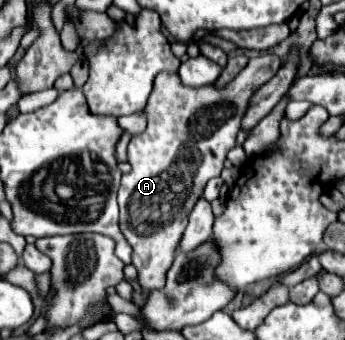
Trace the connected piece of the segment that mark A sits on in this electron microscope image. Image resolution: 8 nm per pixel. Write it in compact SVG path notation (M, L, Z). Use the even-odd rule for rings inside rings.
M262 53L258 57L252 57L250 63L238 73L236 79L232 79L226 87L218 89L216 85L190 89L184 87L178 81L178 73L162 71L154 79L154 89L148 97L146 107L142 113L146 115L146 129L130 139L128 145L128 163L132 165L132 171L122 175L120 189L118 189L118 203L120 203L120 229L126 241L136 249L136 271L138 271L138 283L144 289L160 289L164 287L166 271L170 269L178 241L182 237L182 231L188 223L188 213L200 199L204 185L208 179L218 177L228 149L236 147L236 135L240 131L240 123L248 111L248 101L252 95L268 83L276 75L280 67L278 55Z

